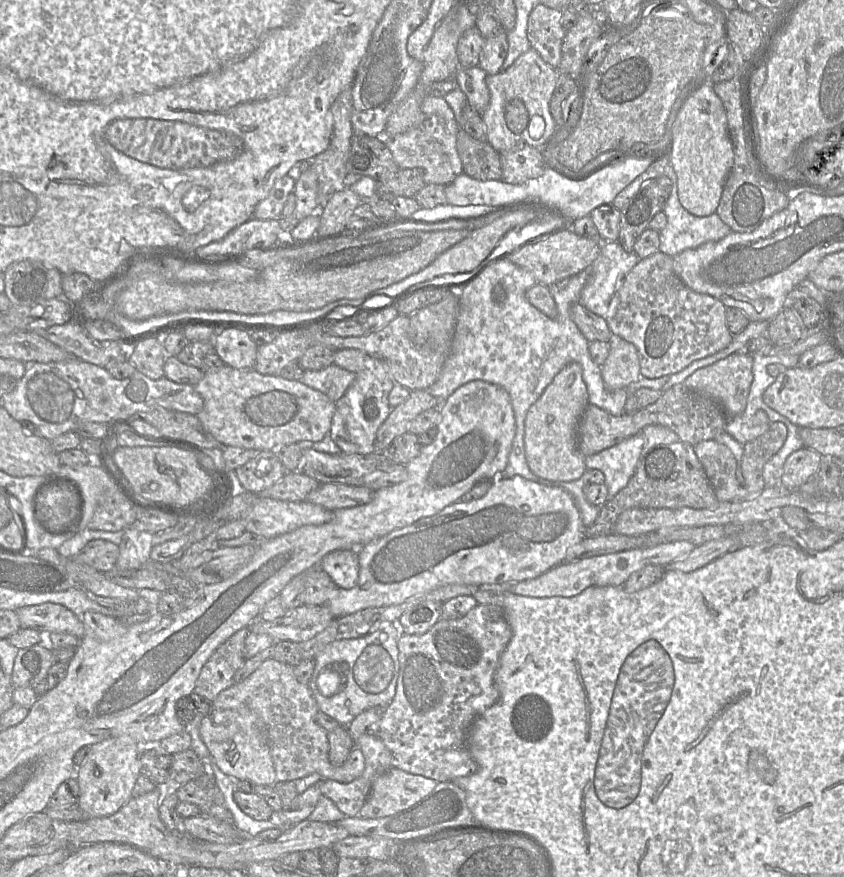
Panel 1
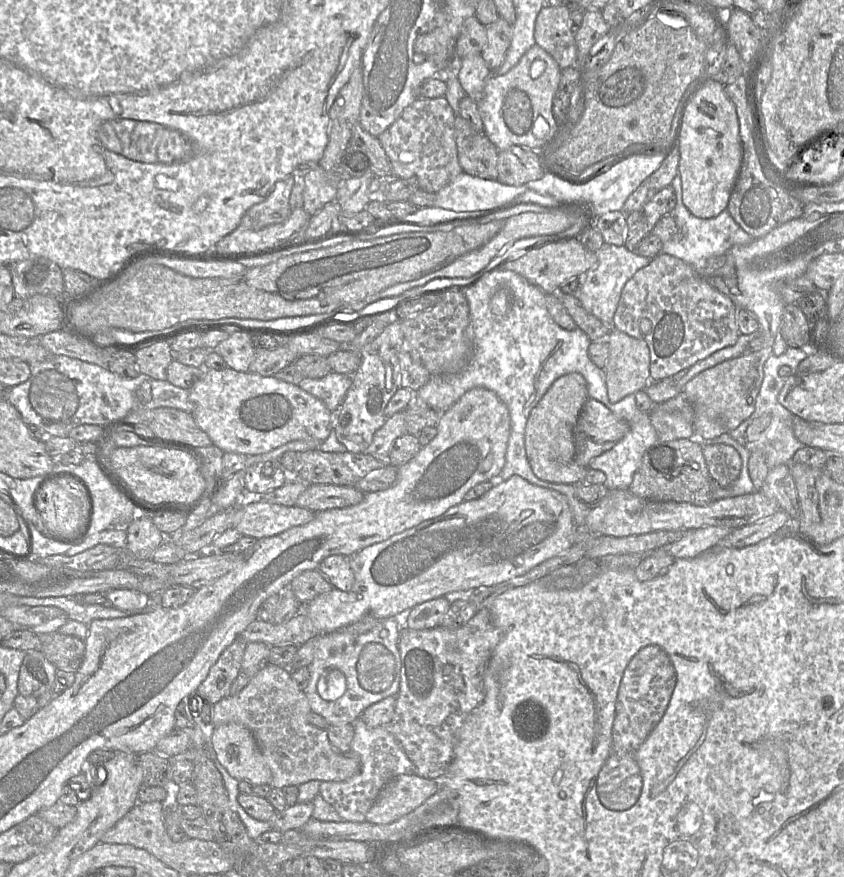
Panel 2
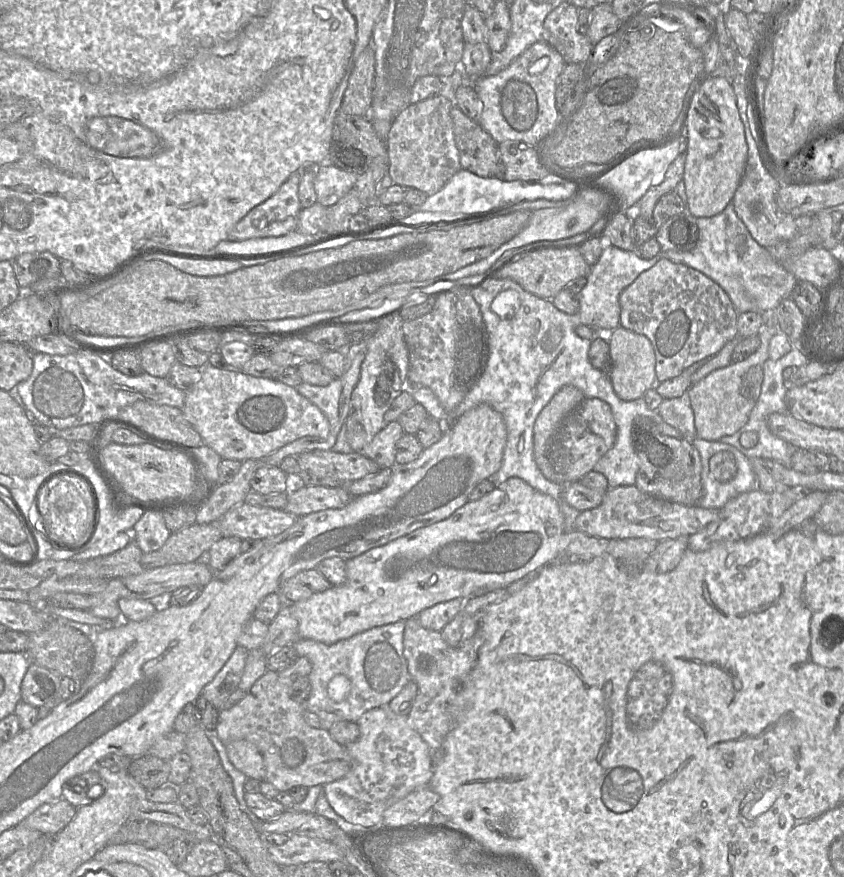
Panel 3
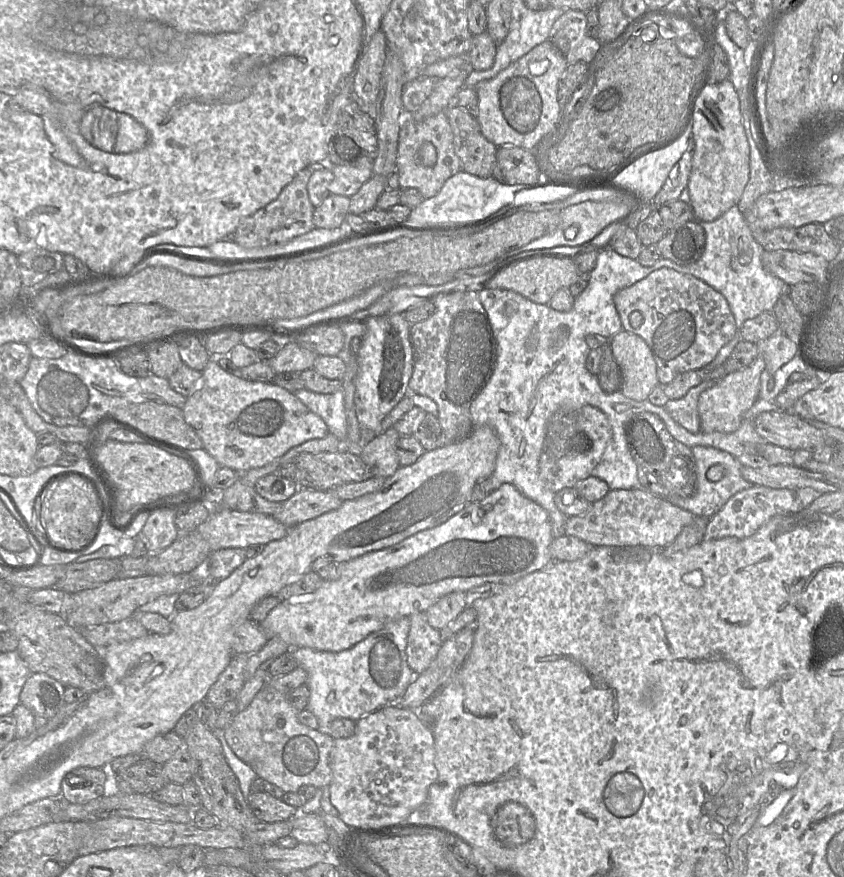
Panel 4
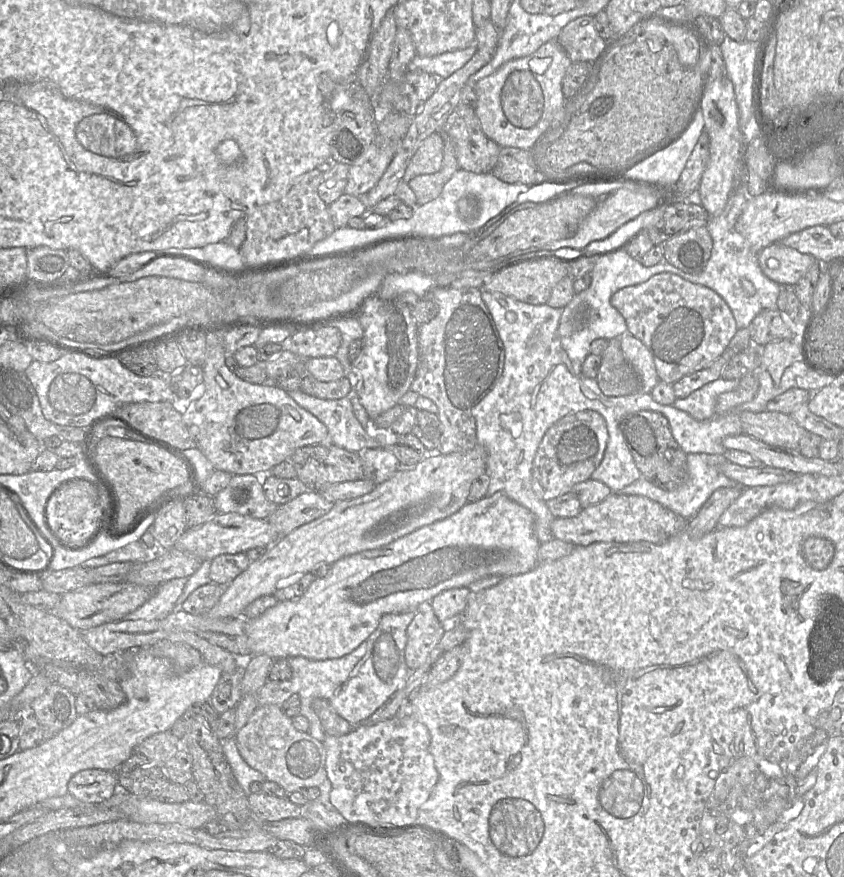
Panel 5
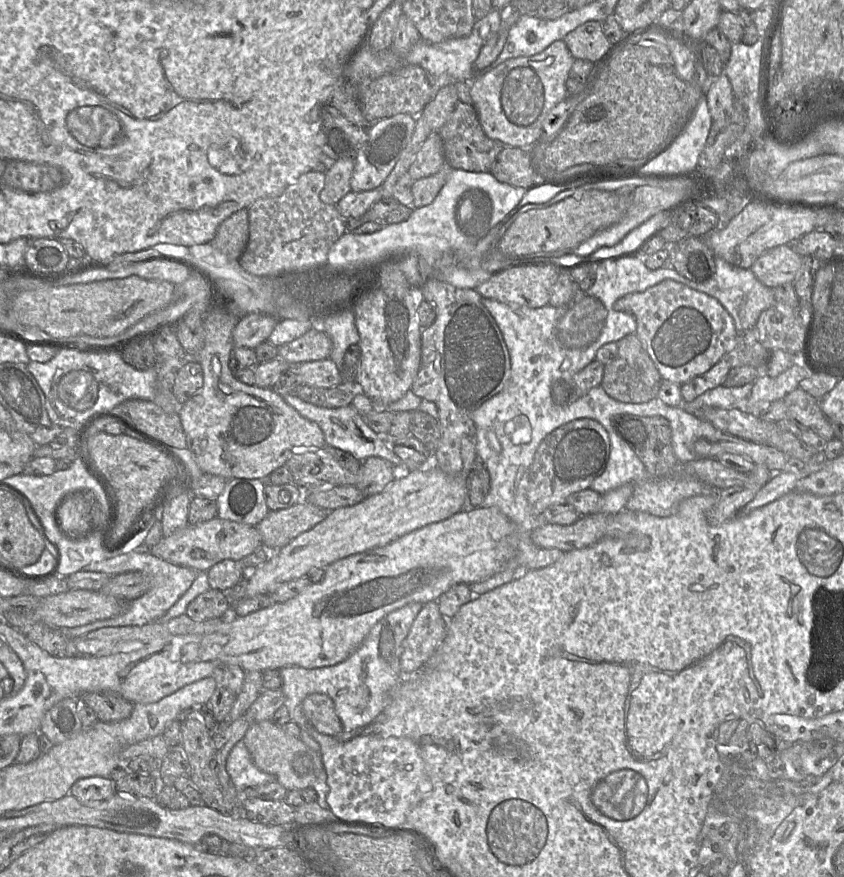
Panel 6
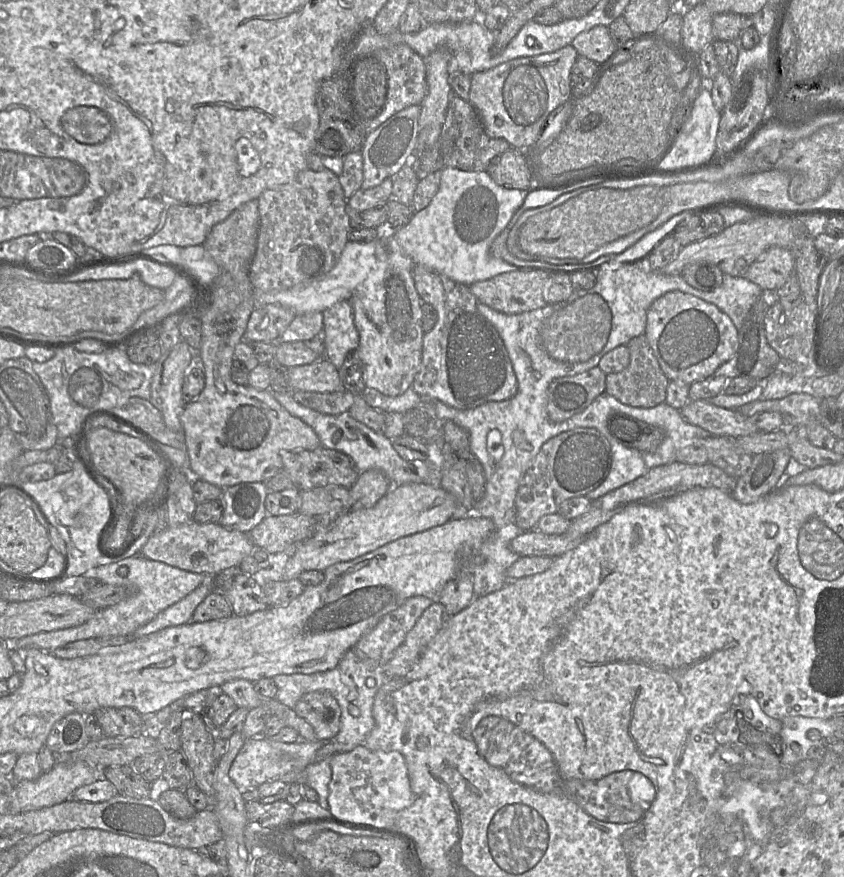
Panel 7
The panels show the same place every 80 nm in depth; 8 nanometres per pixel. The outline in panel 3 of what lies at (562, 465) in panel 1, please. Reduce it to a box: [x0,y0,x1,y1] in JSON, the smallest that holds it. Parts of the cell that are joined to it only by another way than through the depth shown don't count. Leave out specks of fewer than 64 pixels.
[533,386,585,482]

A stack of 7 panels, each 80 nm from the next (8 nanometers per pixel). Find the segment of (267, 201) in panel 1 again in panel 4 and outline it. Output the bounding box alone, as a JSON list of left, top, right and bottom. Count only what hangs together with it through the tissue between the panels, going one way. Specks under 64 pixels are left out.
[228,167,315,248]

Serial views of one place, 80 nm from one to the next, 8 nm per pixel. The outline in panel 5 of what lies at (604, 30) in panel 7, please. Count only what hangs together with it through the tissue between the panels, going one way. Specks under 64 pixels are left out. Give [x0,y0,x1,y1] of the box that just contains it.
[557,16,608,63]

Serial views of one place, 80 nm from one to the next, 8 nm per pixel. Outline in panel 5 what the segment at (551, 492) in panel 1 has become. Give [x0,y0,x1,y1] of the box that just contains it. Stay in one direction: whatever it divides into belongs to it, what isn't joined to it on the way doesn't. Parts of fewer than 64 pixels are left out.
[245,491,539,660]

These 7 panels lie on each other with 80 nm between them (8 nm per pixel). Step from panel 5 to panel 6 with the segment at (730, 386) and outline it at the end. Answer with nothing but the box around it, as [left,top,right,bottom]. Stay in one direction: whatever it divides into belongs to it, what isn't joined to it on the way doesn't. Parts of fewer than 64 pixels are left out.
[681,384,751,414]

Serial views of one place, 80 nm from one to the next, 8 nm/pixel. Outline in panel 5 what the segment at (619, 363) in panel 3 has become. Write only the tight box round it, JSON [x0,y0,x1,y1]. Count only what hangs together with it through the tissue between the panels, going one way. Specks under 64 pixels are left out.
[620,332,661,393]

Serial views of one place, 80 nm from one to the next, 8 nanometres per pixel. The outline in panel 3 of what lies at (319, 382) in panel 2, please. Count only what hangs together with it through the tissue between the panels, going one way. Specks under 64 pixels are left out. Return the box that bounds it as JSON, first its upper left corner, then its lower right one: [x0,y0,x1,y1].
[296,378,343,427]

